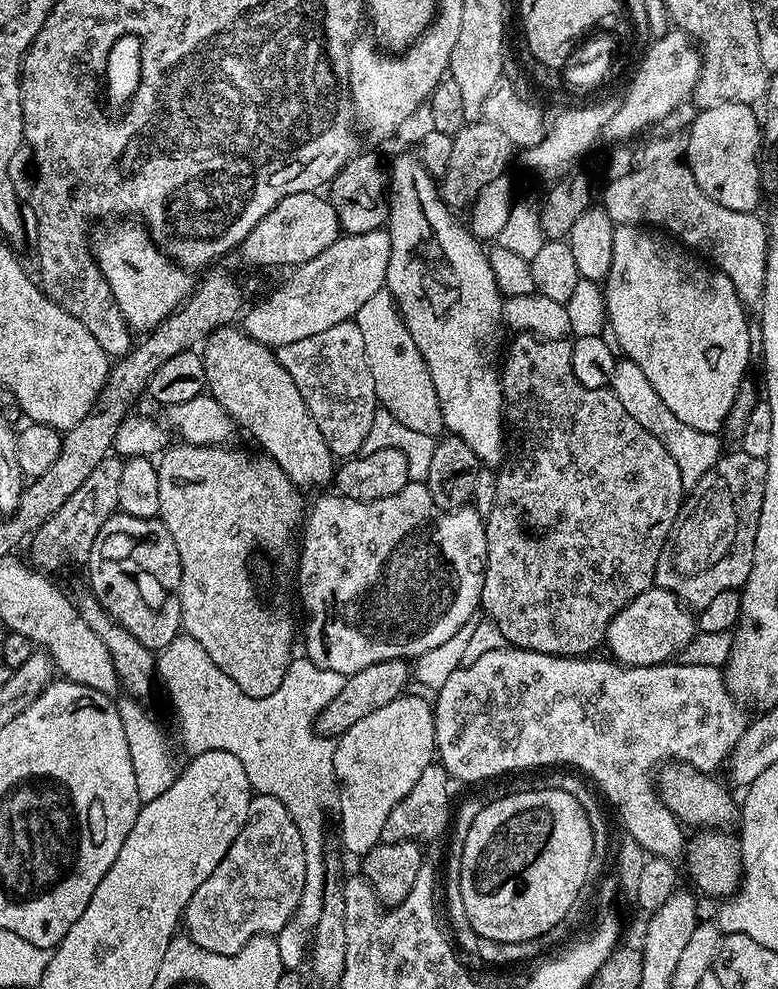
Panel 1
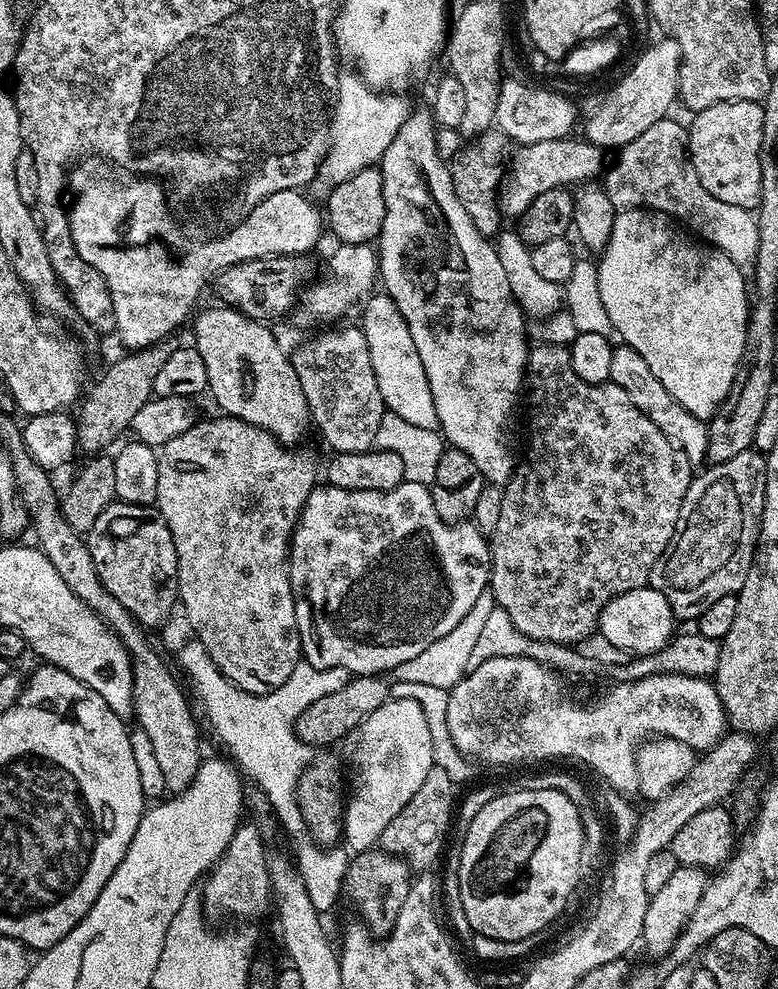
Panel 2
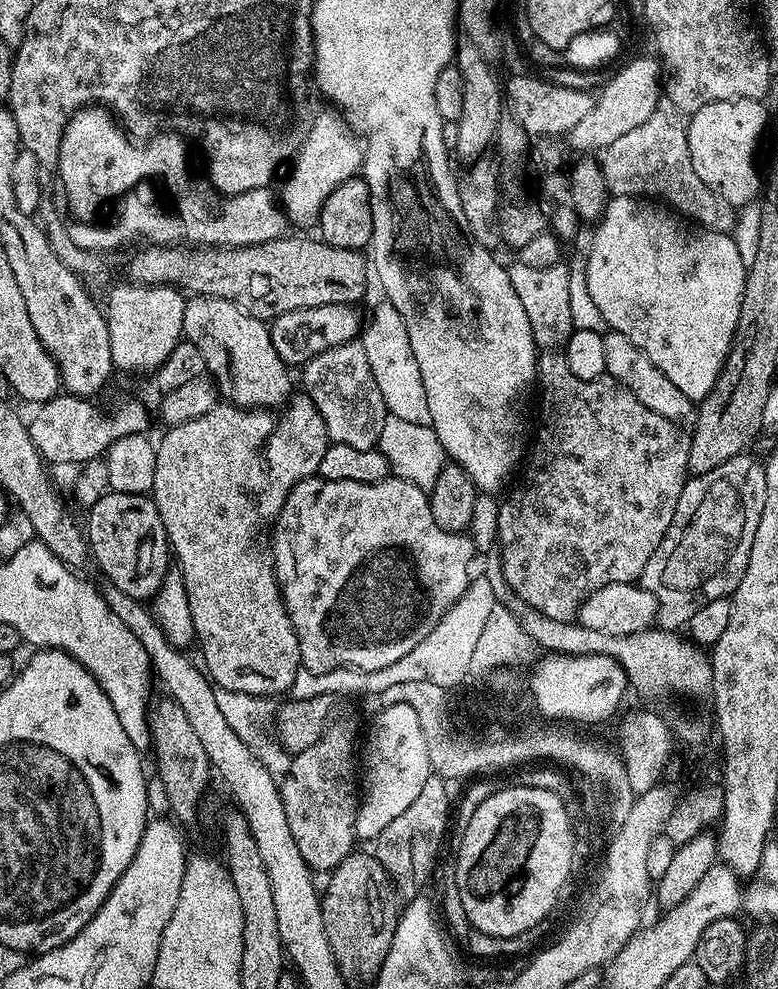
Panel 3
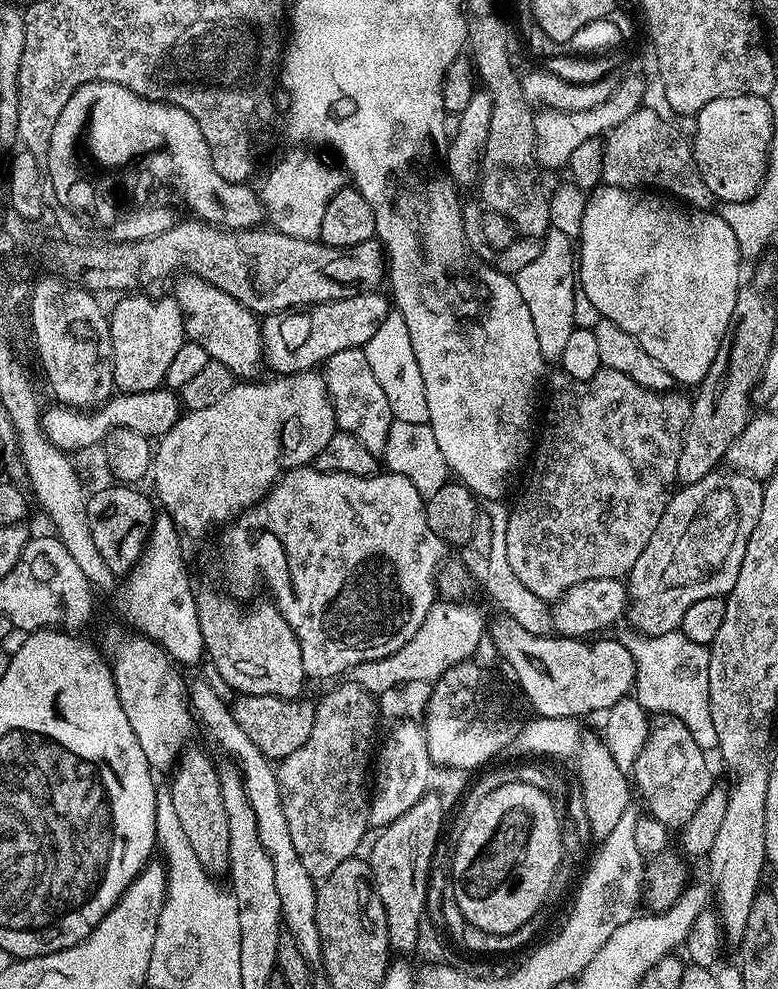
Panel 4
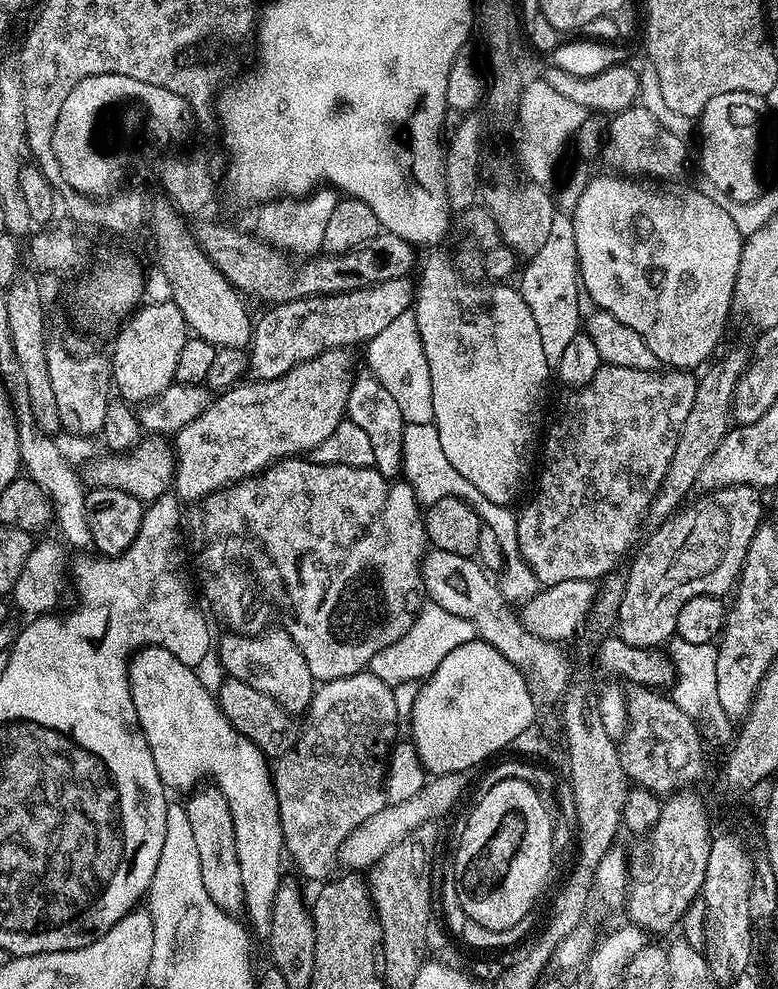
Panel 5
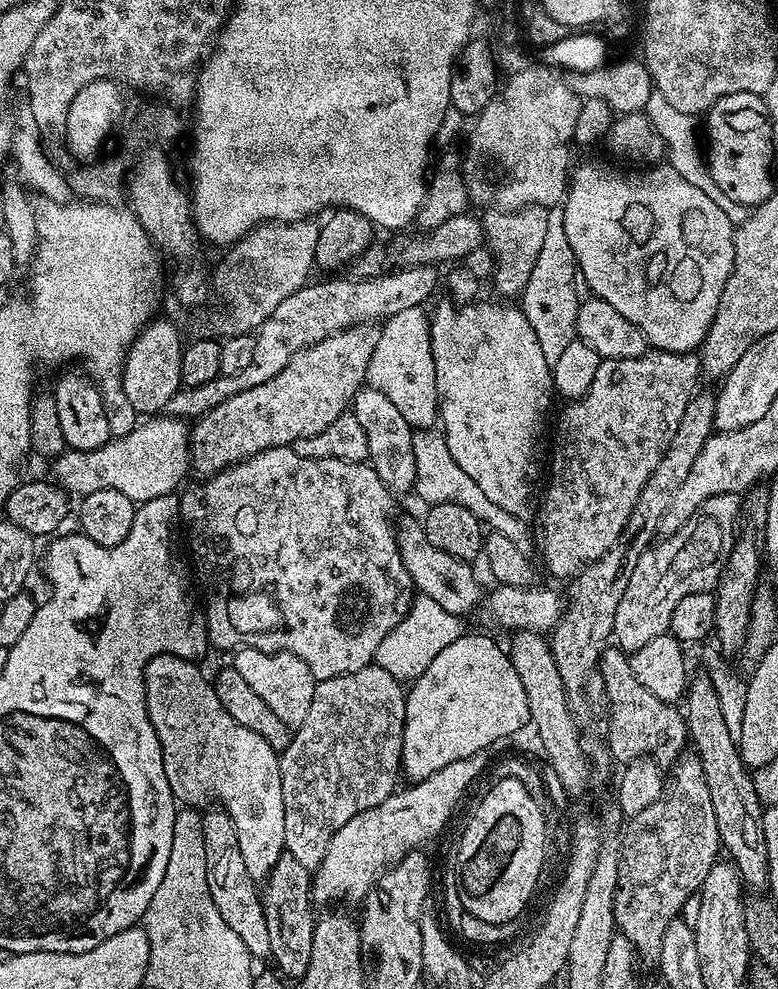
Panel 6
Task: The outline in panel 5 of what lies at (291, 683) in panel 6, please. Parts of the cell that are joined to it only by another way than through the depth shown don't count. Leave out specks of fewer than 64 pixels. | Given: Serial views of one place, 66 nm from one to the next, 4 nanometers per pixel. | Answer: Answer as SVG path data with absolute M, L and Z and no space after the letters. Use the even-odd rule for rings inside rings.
M264 630L259 634L244 634L244 635L236 635L236 634L227 634L228 636L219 637L218 640L218 652L220 648L220 664L225 668L225 673L228 676L233 676L234 678L238 678L242 682L247 682L249 686L254 686L254 690L262 690L262 694L270 694L270 698L274 698L274 702L278 702L283 708L287 710L287 712L293 714L304 714L307 713L308 707L310 706L310 702L312 701L312 693L314 691L314 681L312 675L310 674L310 666L306 666L306 658L302 658L302 650L298 650L298 646L294 641L290 638L290 634L283 630L275 630L276 632L268 632L272 630Z

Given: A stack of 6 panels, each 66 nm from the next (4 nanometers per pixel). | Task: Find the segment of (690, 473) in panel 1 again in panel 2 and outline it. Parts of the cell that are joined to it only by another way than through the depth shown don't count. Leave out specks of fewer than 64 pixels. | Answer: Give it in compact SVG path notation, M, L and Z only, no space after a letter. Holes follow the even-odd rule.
M623 342L617 343L612 349L608 380L622 386L622 390L626 390L626 394L630 394L630 402L634 402L634 406L638 406L638 410L642 410L642 414L646 414L646 418L650 418L650 422L654 422L654 426L658 426L658 430L662 430L662 434L666 434L666 438L670 438L677 448L681 448L693 466L705 463L708 455L707 423L694 418L694 414L690 414L690 410L678 406L678 402L674 402L674 398L670 398L666 386L662 386L662 382L658 382L658 378L654 378L650 366L646 366L646 362L642 359L642 354L638 354L638 350L634 350Z

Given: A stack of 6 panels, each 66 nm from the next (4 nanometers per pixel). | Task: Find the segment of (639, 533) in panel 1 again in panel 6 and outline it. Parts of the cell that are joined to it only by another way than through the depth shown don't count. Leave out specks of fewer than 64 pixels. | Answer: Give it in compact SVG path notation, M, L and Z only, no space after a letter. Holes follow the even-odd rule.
M649 350L643 356L633 360L606 360L601 359L598 366L598 374L594 374L594 382L585 396L578 400L573 400L567 405L568 409L560 416L560 421L556 424L556 445L552 448L552 481L548 484L548 493L544 496L544 505L539 505L538 520L544 527L544 564L556 576L568 576L575 578L576 575L587 564L593 564L596 560L603 560L609 555L608 552L624 536L624 527L638 502L638 494L642 486L658 470L658 462L662 462L662 454L666 454L666 446L678 434L678 425L682 423L682 414L686 414L686 406L697 395L700 380L702 381L702 365L700 357L696 352L662 352L659 350Z

